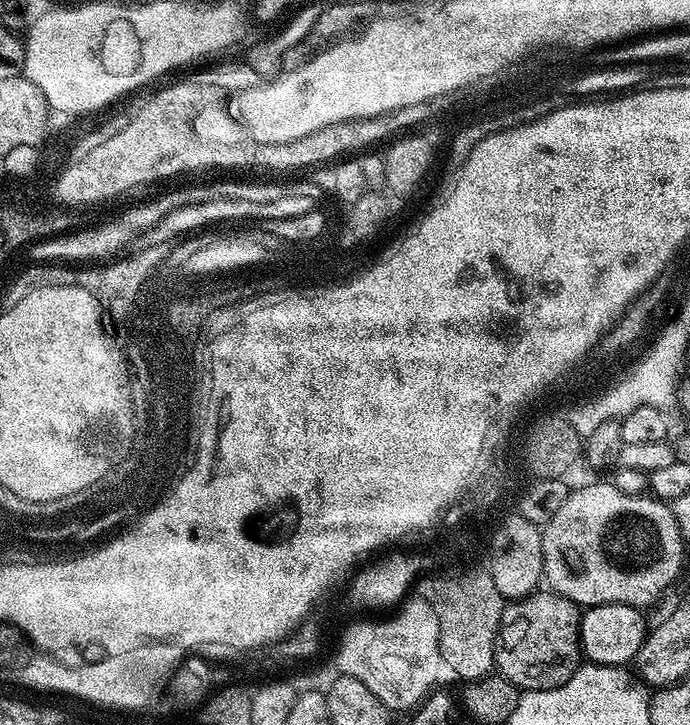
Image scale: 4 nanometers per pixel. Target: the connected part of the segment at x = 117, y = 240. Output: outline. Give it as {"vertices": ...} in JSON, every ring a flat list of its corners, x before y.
{"vertices":[[167,189,164,194,154,197,152,200,134,204,120,211,110,220,101,221,92,232,81,232,80,229,75,229,63,235,36,242,38,245,38,262,90,262,101,259,98,257,118,249,134,233,142,230,151,231,166,214,182,208,180,204,176,204,176,194,173,189]]}

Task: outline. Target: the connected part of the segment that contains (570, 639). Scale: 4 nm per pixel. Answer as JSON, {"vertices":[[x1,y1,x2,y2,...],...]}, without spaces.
{"vertices":[[540,591,505,603,496,635,495,667,499,675,525,692,541,692,562,686,582,663,581,609,574,601,554,591]]}

